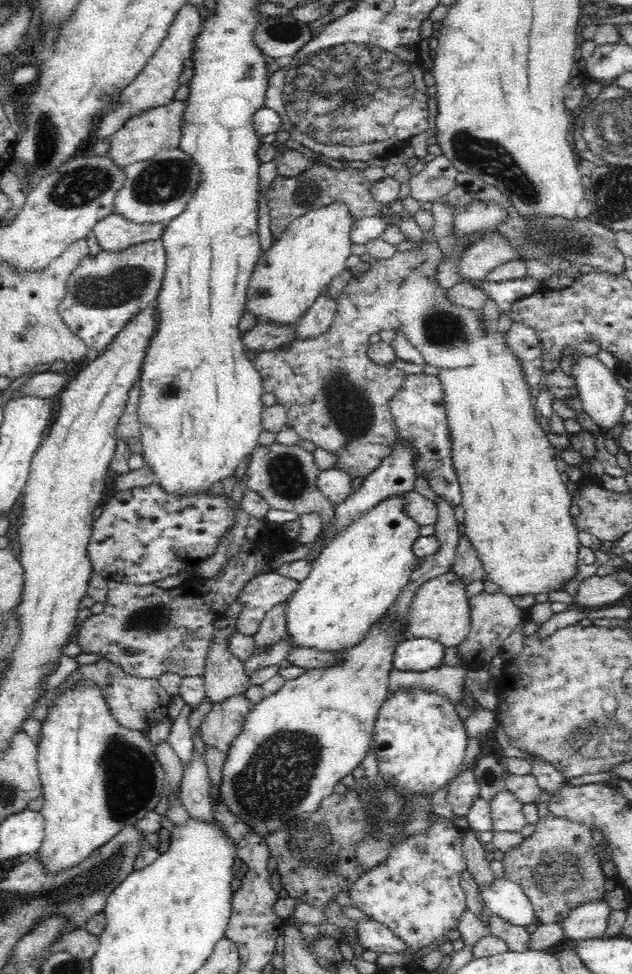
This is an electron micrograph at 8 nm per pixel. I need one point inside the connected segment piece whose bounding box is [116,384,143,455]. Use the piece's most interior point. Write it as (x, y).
(128, 428)

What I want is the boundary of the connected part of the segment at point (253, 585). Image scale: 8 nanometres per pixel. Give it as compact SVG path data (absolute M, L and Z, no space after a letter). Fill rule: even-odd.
M276 571L260 574L250 579L240 591L238 600L242 605L240 616L232 624L237 632L254 637L260 629L265 614L276 603L292 596L300 582L280 576Z

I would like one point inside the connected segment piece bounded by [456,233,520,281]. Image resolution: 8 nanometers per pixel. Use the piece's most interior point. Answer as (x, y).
(482, 256)

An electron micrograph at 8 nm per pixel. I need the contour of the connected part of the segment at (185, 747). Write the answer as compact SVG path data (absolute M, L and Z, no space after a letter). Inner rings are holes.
M181 704L180 713L174 719L167 741L172 746L176 755L180 758L183 770L190 764L194 750L192 731L187 717L193 711L188 704Z

